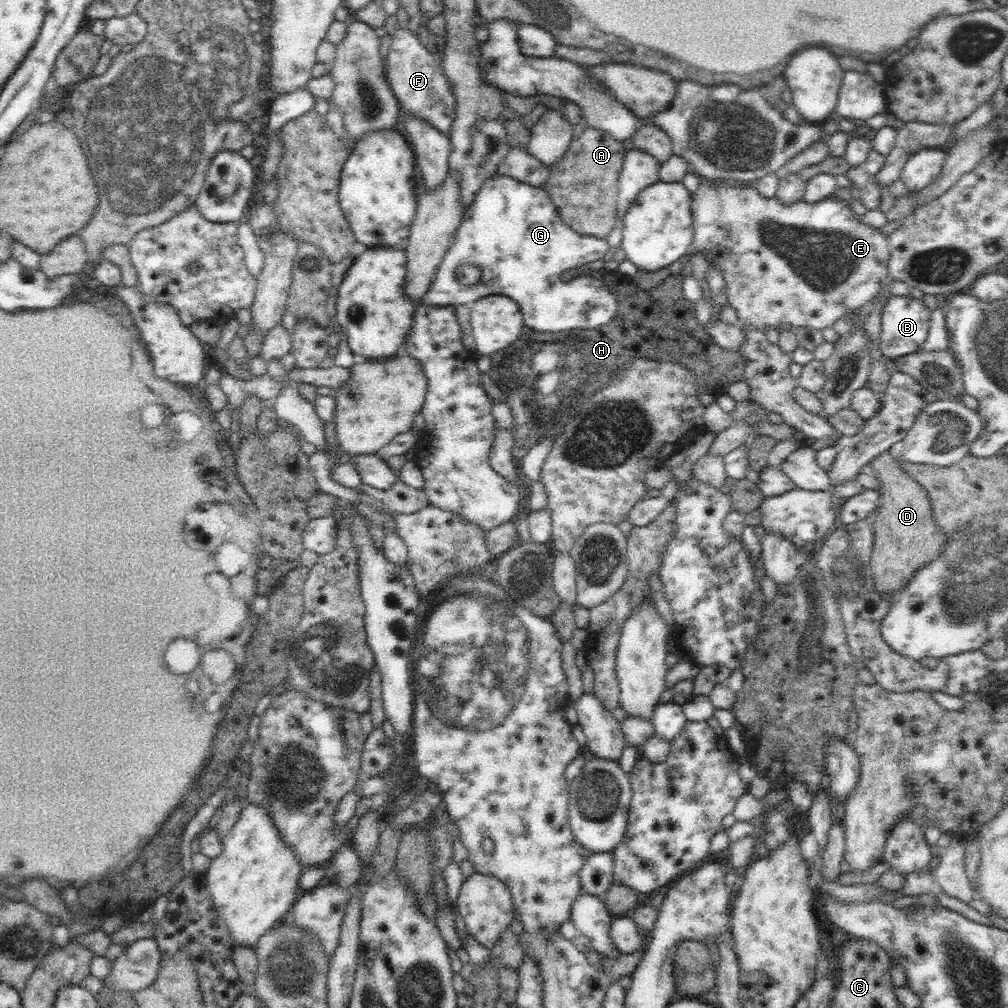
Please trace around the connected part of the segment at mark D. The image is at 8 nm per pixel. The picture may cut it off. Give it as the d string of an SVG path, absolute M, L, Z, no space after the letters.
M880 453L869 462L867 470L882 486L880 505L876 509L878 516L873 525L875 533L870 572L878 592L892 592L892 596L896 597L899 591L909 585L916 572L939 558L948 538L940 531L933 517L927 490L900 466L891 453Z

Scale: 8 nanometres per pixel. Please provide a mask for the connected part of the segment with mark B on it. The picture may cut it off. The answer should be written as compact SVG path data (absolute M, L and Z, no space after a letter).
M911 295L890 296L882 308L882 355L891 360L916 353L929 334L931 311Z

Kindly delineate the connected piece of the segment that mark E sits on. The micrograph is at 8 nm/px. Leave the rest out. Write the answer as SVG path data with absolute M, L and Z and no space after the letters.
M702 179L696 191L691 193L692 206L691 213L693 218L693 244L691 250L701 252L709 259L710 264L722 271L724 282L726 282L726 291L728 294L727 306L736 309L737 323L743 327L756 327L760 331L768 331L770 327L775 328L778 333L784 330L794 331L798 326L809 326L813 329L823 330L830 328L838 321L848 315L850 311L858 311L863 306L867 306L875 297L879 295L880 288L889 280L889 258L890 249L888 235L879 228L870 224L862 223L861 219L855 218L844 201L832 194L818 202L806 202L800 200L785 206L774 196L766 198L753 184L739 186L729 181L708 181Z

